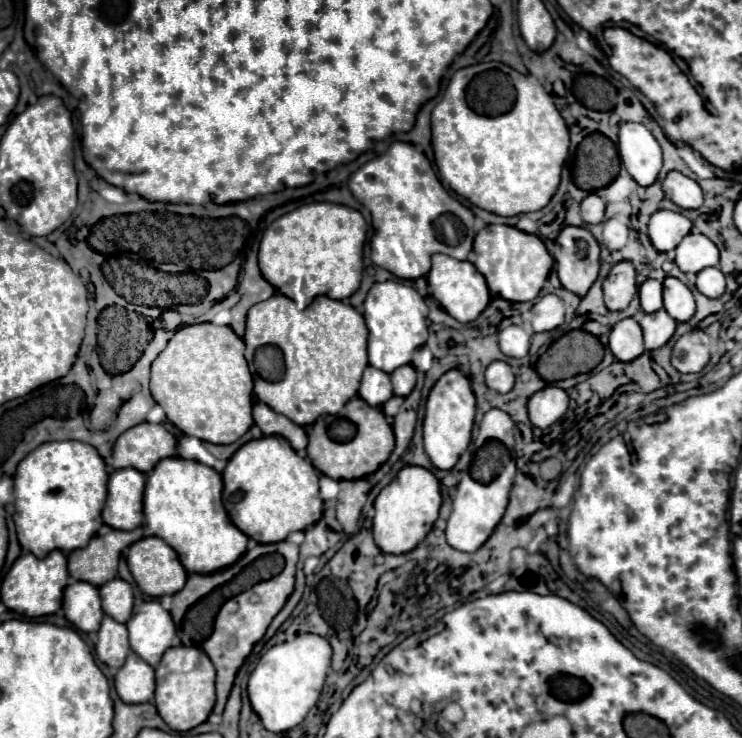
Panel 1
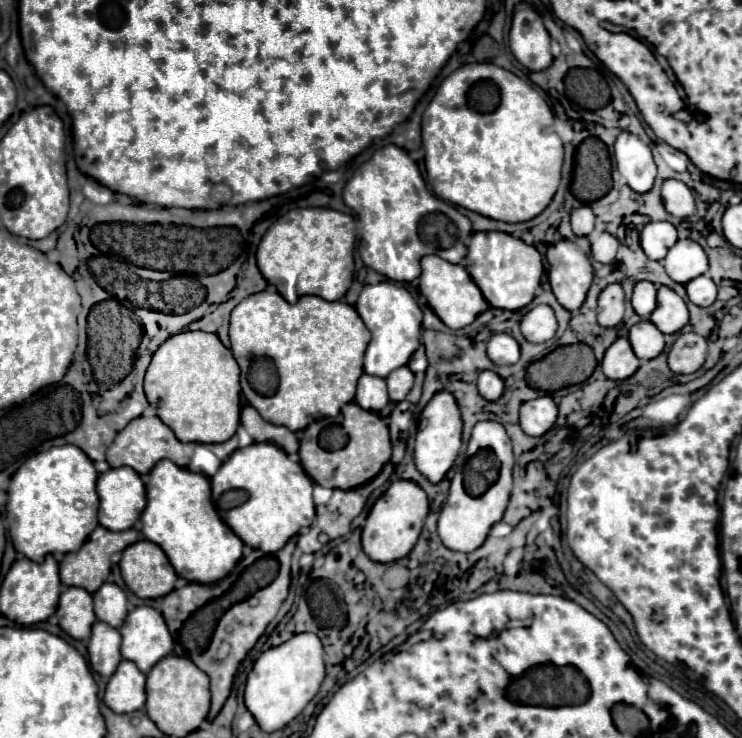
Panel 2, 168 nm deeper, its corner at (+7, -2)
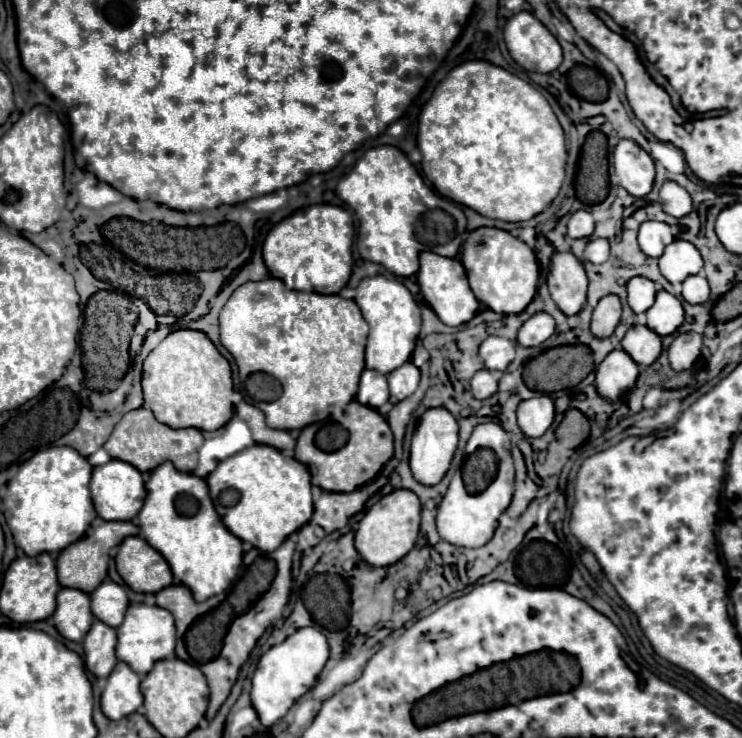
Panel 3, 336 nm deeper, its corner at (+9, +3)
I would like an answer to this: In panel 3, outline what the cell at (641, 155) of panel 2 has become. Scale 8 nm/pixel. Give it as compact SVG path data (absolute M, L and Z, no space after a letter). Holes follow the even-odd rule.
M619 140L613 150L614 170L610 176L612 186L621 186L629 194L643 198L653 188L655 166L653 158L633 140Z

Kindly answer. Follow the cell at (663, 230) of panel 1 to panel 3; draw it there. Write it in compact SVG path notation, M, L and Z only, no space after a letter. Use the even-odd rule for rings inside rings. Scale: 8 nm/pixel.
M643 222L639 228L639 246L647 256L659 258L663 248L675 240L675 234L665 222Z

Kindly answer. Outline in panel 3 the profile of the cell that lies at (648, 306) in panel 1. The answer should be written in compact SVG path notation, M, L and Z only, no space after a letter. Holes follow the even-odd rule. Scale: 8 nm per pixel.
M631 278L627 282L627 292L629 292L627 300L629 300L631 310L635 314L641 314L641 312L647 312L653 306L657 286L649 278Z

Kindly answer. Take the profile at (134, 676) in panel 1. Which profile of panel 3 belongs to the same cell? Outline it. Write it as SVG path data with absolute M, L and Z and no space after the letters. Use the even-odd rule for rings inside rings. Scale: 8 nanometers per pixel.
M117 662L107 678L107 686L101 694L103 714L111 720L125 718L133 714L143 704L143 694L139 690L141 678L125 662Z

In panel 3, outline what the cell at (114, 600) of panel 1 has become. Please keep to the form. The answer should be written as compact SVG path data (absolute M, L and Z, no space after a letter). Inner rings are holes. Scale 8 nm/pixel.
M105 580L101 586L97 586L91 592L91 610L95 618L105 622L107 626L117 628L123 622L123 616L127 610L125 590L119 584Z

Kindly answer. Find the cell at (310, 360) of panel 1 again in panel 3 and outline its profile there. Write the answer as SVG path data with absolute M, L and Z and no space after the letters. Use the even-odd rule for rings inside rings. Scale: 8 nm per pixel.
M265 278L239 286L223 306L219 322L221 344L233 354L240 381L245 381L245 392L251 402L265 412L267 426L301 430L311 422L343 412L347 402L355 398L359 376L365 368L363 352L369 324L367 320L361 322L361 310L353 300L345 300L339 294L287 290L281 280Z

